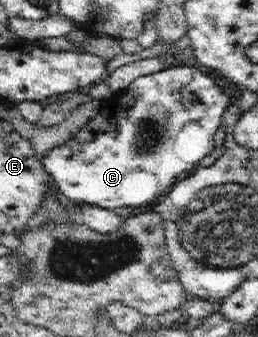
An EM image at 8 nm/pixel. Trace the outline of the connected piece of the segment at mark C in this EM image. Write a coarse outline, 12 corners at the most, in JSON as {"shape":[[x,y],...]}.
{"shape":[[169,65],[43,156],[67,198],[145,208],[216,148],[232,100]]}

